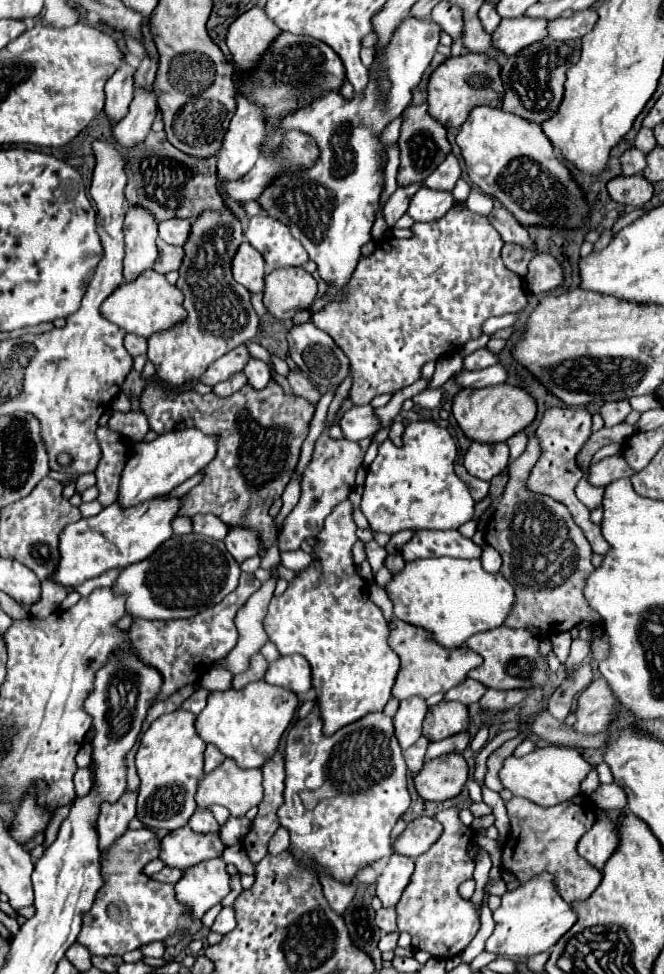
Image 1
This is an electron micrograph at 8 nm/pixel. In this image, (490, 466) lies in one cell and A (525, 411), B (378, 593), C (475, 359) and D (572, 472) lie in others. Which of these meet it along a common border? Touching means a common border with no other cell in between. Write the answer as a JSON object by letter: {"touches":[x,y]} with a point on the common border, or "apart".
{"A":{"touches":[488,442]},"B":"apart","C":"apart","D":"apart"}

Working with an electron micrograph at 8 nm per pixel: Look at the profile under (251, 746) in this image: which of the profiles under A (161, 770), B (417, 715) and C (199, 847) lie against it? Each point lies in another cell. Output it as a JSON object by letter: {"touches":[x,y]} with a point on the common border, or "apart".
{"A":{"touches":[196,731]},"B":"apart","C":"apart"}

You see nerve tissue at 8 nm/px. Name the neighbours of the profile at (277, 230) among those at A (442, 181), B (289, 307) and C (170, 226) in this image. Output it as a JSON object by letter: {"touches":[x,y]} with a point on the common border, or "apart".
{"A":"apart","B":{"touches":[283,267]},"C":"apart"}

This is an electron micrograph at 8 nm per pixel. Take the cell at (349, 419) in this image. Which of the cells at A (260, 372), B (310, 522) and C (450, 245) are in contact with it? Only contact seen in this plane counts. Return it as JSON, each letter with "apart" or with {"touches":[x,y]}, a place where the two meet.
{"A":"apart","B":{"touches":[356,441]},"C":{"touches":[361,405]}}

